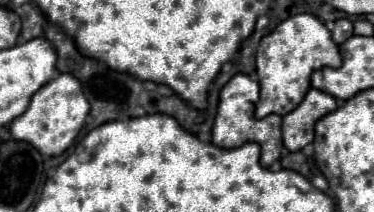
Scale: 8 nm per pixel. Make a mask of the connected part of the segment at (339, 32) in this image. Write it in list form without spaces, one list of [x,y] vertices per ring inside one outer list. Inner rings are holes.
[[[338,19],[338,21],[334,21],[334,25],[332,25],[332,39],[338,43],[338,45],[342,45],[346,39],[350,39],[354,35],[354,27],[352,27],[352,23],[348,21],[348,19]]]

